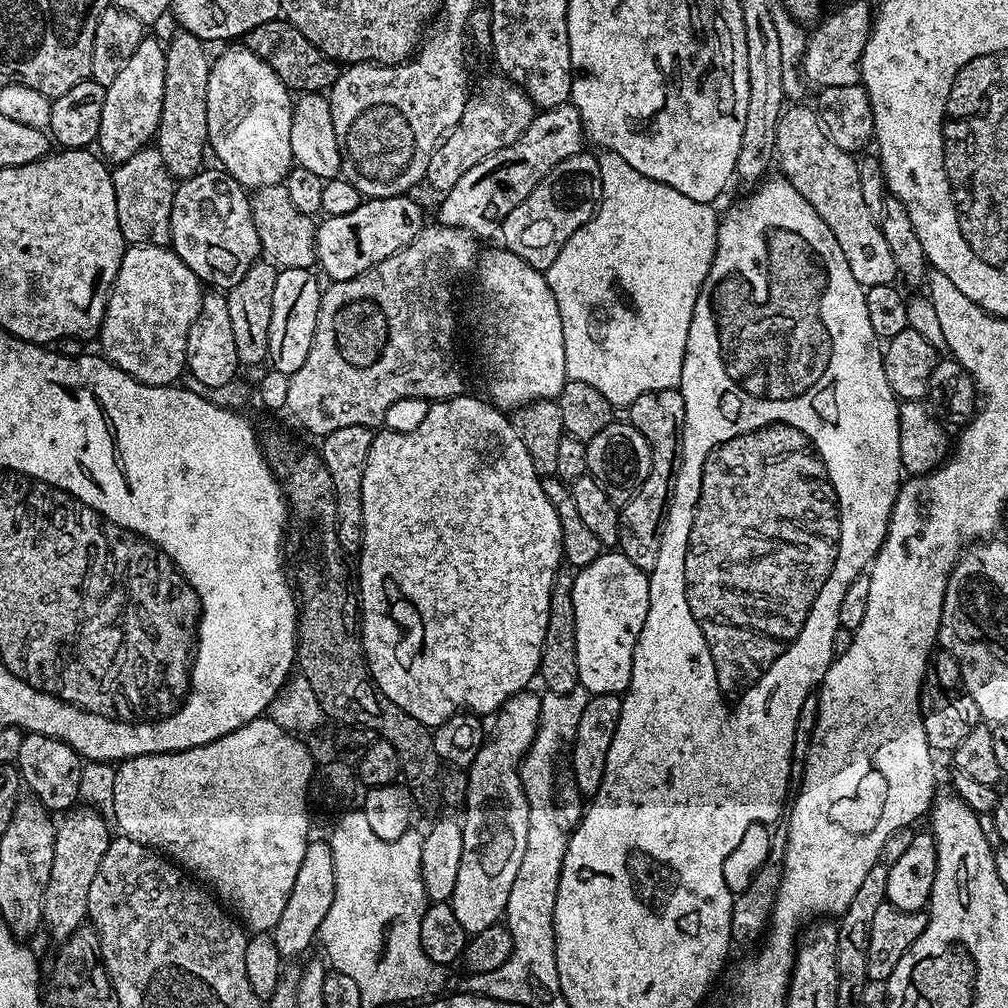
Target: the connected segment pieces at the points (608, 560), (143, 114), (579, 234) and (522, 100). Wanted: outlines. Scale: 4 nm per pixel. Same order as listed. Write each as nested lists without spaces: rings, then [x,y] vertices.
[[[619,550],[601,551],[590,566],[576,572],[576,581],[572,591],[574,602],[574,626],[576,627],[576,653],[578,654],[578,678],[580,687],[591,695],[622,694],[630,686],[632,663],[634,662],[634,646],[638,642],[638,634],[646,622],[646,614],[650,606],[649,573],[638,570],[630,558],[626,558]]]
[[[148,34],[142,42],[138,42],[138,50],[134,50],[134,54],[130,54],[130,59],[126,62],[126,66],[122,66],[122,70],[114,78],[114,82],[110,82],[110,86],[105,88],[106,102],[102,102],[102,122],[100,123],[100,135],[98,137],[98,152],[101,157],[109,165],[115,166],[126,162],[126,158],[132,157],[134,154],[138,154],[138,150],[149,147],[153,143],[156,131],[160,125],[160,119],[162,118],[162,94],[164,93],[164,87],[166,86],[166,48],[161,41],[157,40],[155,36]]]
[[[601,151],[598,156],[598,170],[602,170],[602,190],[599,204],[592,217],[574,231],[562,250],[555,258],[554,264],[548,268],[546,275],[550,290],[554,290],[554,302],[558,302],[558,314],[562,314],[562,338],[566,342],[566,377],[578,382],[586,382],[586,386],[594,386],[606,402],[614,406],[627,406],[647,392],[679,388],[682,378],[682,362],[686,354],[686,334],[690,334],[690,318],[694,318],[694,302],[698,302],[698,294],[702,282],[706,282],[706,274],[710,270],[710,262],[714,262],[716,239],[720,229],[721,217],[716,216],[712,204],[694,202],[694,198],[686,198],[686,194],[678,194],[674,186],[666,186],[662,182],[654,182],[654,178],[646,178],[646,174],[638,174],[630,162],[625,162],[618,154]]]
[[[495,74],[481,86],[481,96],[469,95],[466,106],[462,110],[462,118],[451,132],[440,141],[439,146],[430,154],[430,166],[426,184],[429,189],[443,194],[458,183],[458,178],[466,174],[466,170],[478,166],[482,158],[490,158],[498,150],[510,146],[530,126],[534,109],[530,98],[503,75]]]

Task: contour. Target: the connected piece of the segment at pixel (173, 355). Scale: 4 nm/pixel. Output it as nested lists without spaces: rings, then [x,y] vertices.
[[[148,243],[128,244],[112,283],[112,290],[108,293],[108,305],[98,333],[101,348],[99,351],[104,359],[130,374],[138,382],[154,386],[175,385],[179,381],[176,379],[180,372],[182,376],[186,368],[186,338],[190,334],[194,318],[198,318],[201,295],[202,282],[171,247]]]

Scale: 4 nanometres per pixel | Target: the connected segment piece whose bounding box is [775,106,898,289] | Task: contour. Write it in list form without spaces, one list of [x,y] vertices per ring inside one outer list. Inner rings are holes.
[[[811,107],[784,108],[777,126],[775,159],[778,166],[780,162],[779,171],[794,186],[794,190],[798,190],[798,194],[802,194],[802,198],[806,198],[806,202],[810,202],[810,206],[818,210],[822,222],[826,222],[826,226],[834,230],[834,238],[838,238],[838,246],[842,246],[842,254],[846,254],[846,262],[850,262],[850,274],[854,274],[854,278],[858,278],[858,282],[864,285],[865,289],[879,284],[892,284],[898,276],[894,257],[886,244],[886,239],[883,238],[878,221],[870,216],[866,208],[859,181],[857,157],[835,145]]]

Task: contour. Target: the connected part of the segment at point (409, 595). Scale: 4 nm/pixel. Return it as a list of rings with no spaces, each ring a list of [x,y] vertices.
[[[465,394],[451,396],[448,400],[438,400],[427,405],[428,413],[417,422],[416,428],[409,432],[380,432],[372,437],[370,454],[366,458],[366,470],[362,474],[362,518],[364,519],[364,545],[360,548],[358,559],[358,623],[360,626],[360,638],[364,642],[364,656],[368,659],[368,671],[372,674],[372,681],[376,683],[382,694],[394,702],[410,718],[418,718],[429,730],[436,728],[442,722],[457,714],[475,714],[481,718],[491,717],[499,712],[503,704],[512,696],[525,691],[531,680],[537,679],[540,671],[540,655],[542,654],[542,642],[546,638],[546,622],[550,610],[550,594],[552,583],[556,577],[557,568],[562,564],[562,530],[558,522],[558,514],[554,514],[554,506],[550,506],[550,498],[546,498],[546,490],[542,490],[542,478],[534,470],[534,462],[530,462],[530,454],[526,454],[526,446],[522,446],[522,438],[518,438],[518,430],[512,425],[511,419],[495,404],[487,399],[479,400],[476,396]]]

